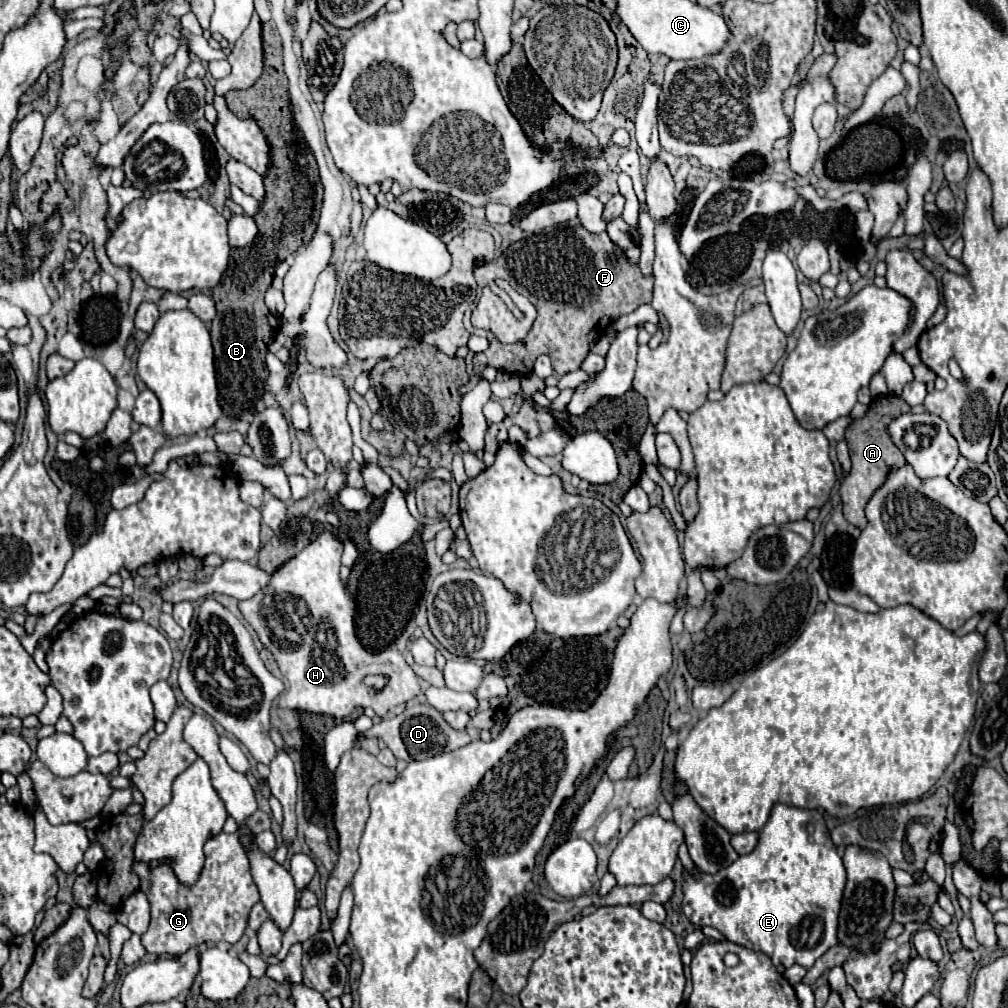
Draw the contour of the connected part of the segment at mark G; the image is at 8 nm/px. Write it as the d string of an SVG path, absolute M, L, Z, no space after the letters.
M242 830L234 834L220 832L212 836L206 846L206 864L194 888L182 886L168 864L152 870L152 886L148 890L148 902L152 908L150 928L142 936L142 944L150 954L184 954L192 946L202 944L236 944L246 928L250 908L260 900L258 888L250 876L250 864L240 844Z

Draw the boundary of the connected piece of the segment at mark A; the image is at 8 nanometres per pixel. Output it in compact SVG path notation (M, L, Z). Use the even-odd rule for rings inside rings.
M894 394L876 398L868 412L858 418L852 420L848 430L846 430L846 442L850 448L850 458L852 458L852 470L848 472L848 476L842 480L840 484L840 498L842 498L842 510L844 510L844 518L854 524L856 528L864 528L866 526L866 516L864 516L864 508L868 504L868 500L872 498L872 494L876 492L876 488L882 486L882 482L886 480L886 474L892 468L904 466L904 454L900 454L900 450L896 448L896 444L892 442L890 434L888 434L888 426L902 414L910 412L910 406L900 400Z

